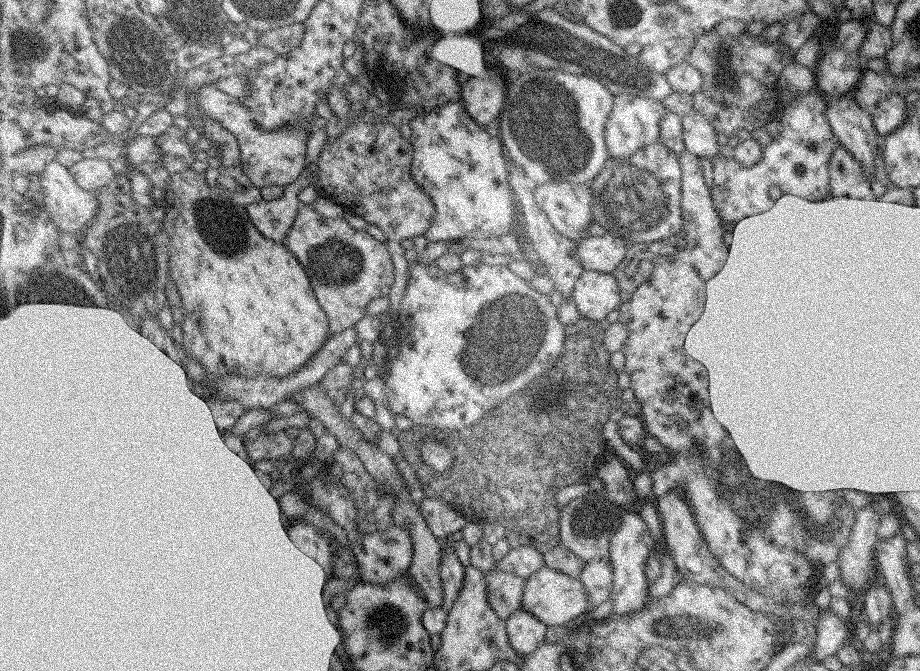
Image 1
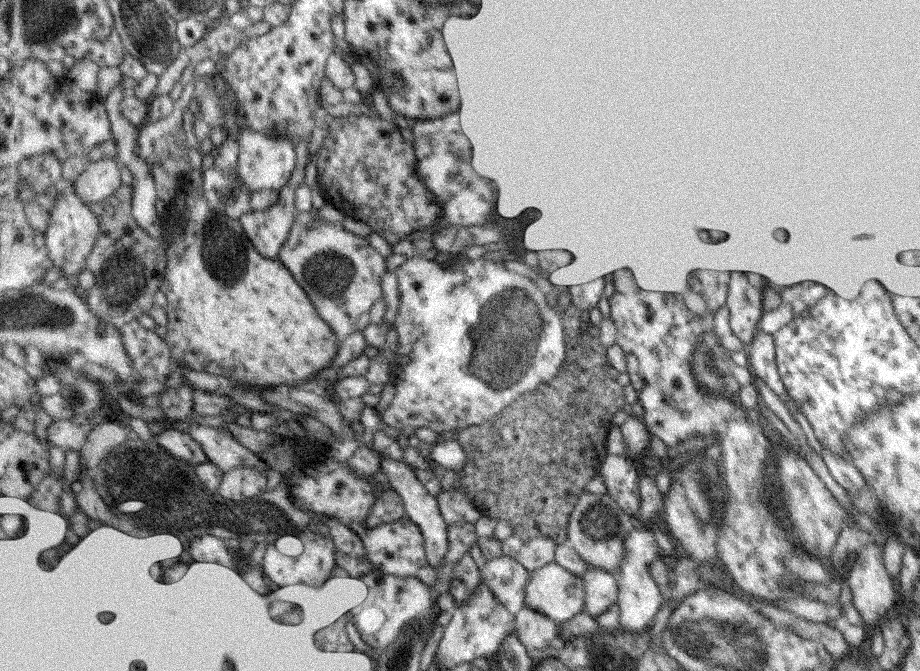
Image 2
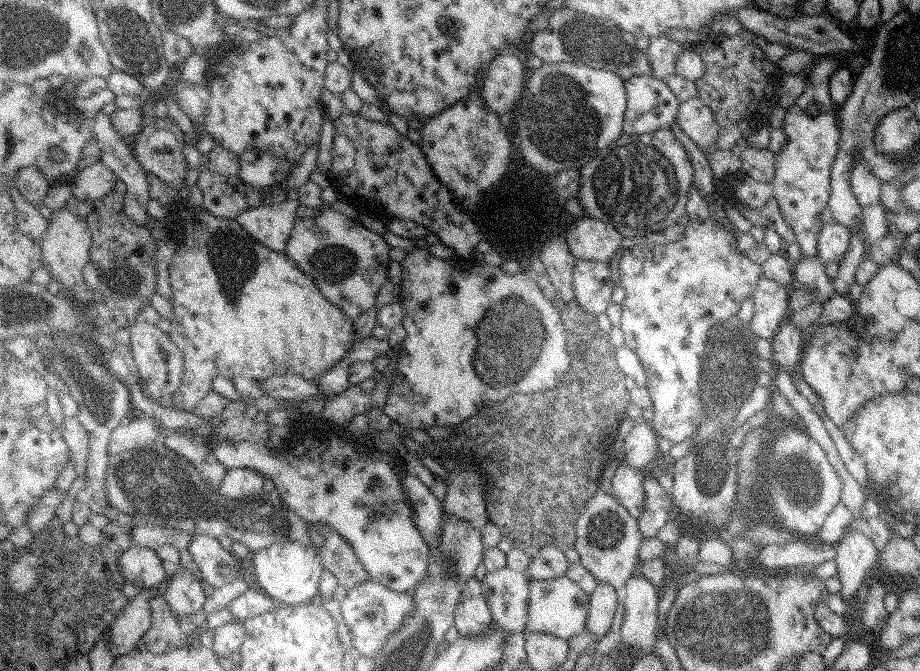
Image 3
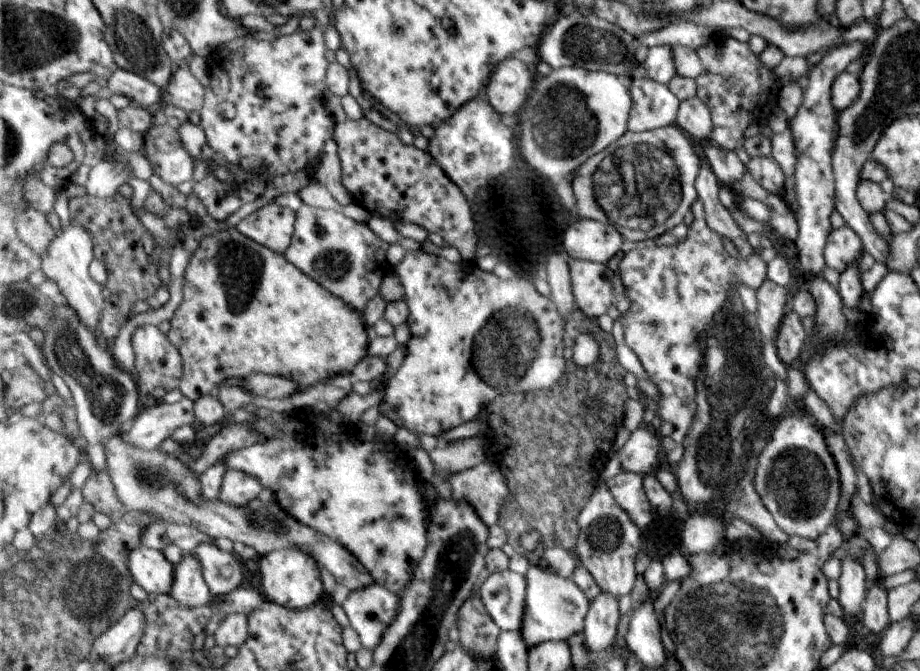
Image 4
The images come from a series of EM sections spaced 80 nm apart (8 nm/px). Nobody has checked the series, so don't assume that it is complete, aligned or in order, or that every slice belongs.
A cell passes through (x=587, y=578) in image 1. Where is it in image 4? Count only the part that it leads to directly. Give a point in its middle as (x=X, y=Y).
(x=602, y=624)

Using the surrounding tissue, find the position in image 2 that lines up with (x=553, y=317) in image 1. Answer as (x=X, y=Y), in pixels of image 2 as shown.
(x=548, y=304)

